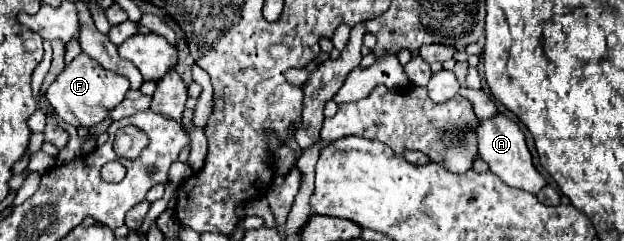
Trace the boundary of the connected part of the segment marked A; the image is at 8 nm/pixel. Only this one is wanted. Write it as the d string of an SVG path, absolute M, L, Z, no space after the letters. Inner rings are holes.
M498 114L492 120L482 120L482 126L478 126L478 150L480 158L488 162L490 172L494 172L506 184L526 190L530 194L538 194L546 186L546 180L538 174L538 170L532 164L532 154L528 152L522 130L514 120L506 118L504 114Z

